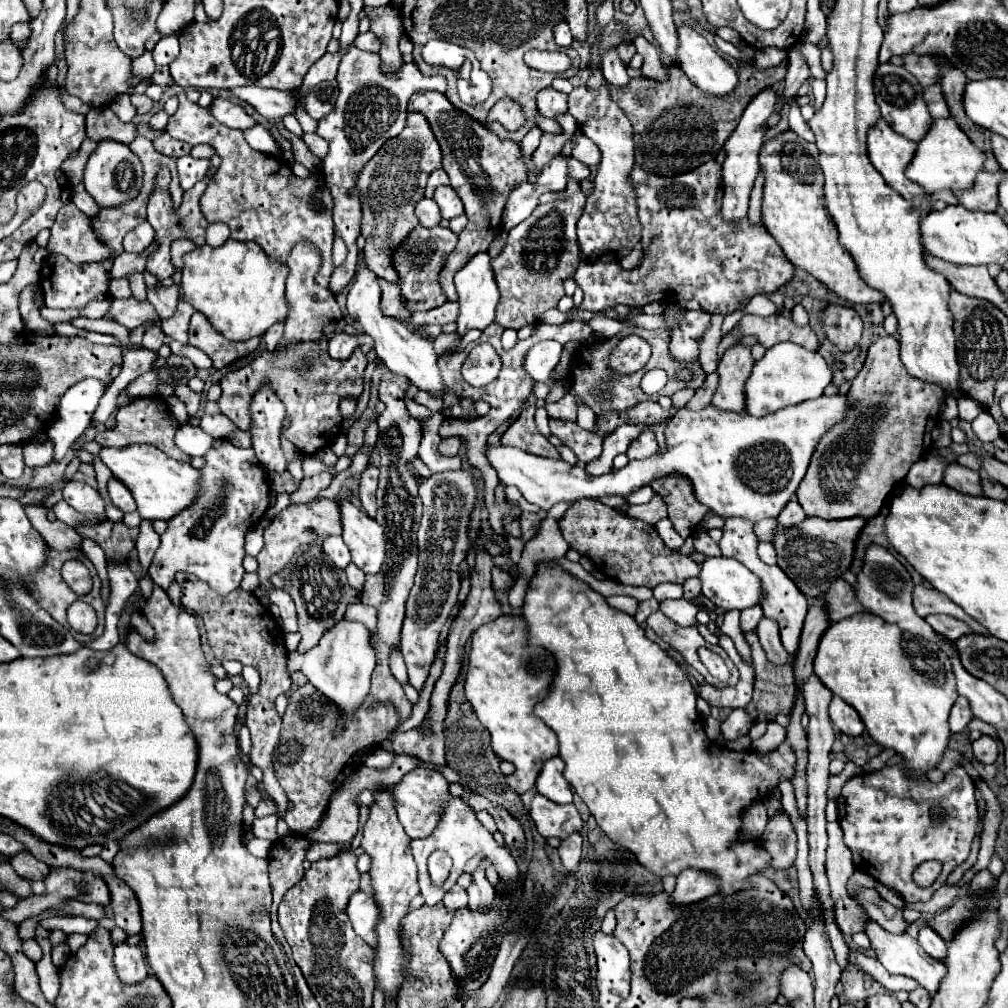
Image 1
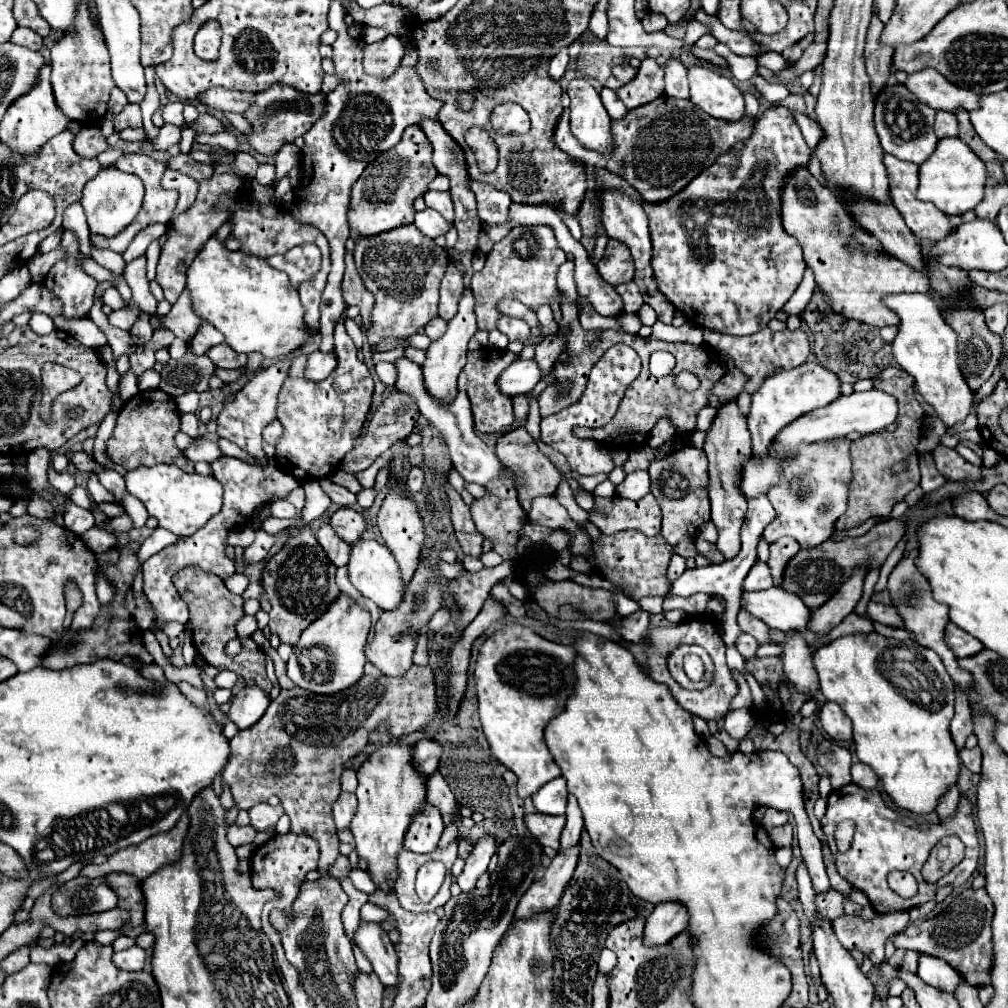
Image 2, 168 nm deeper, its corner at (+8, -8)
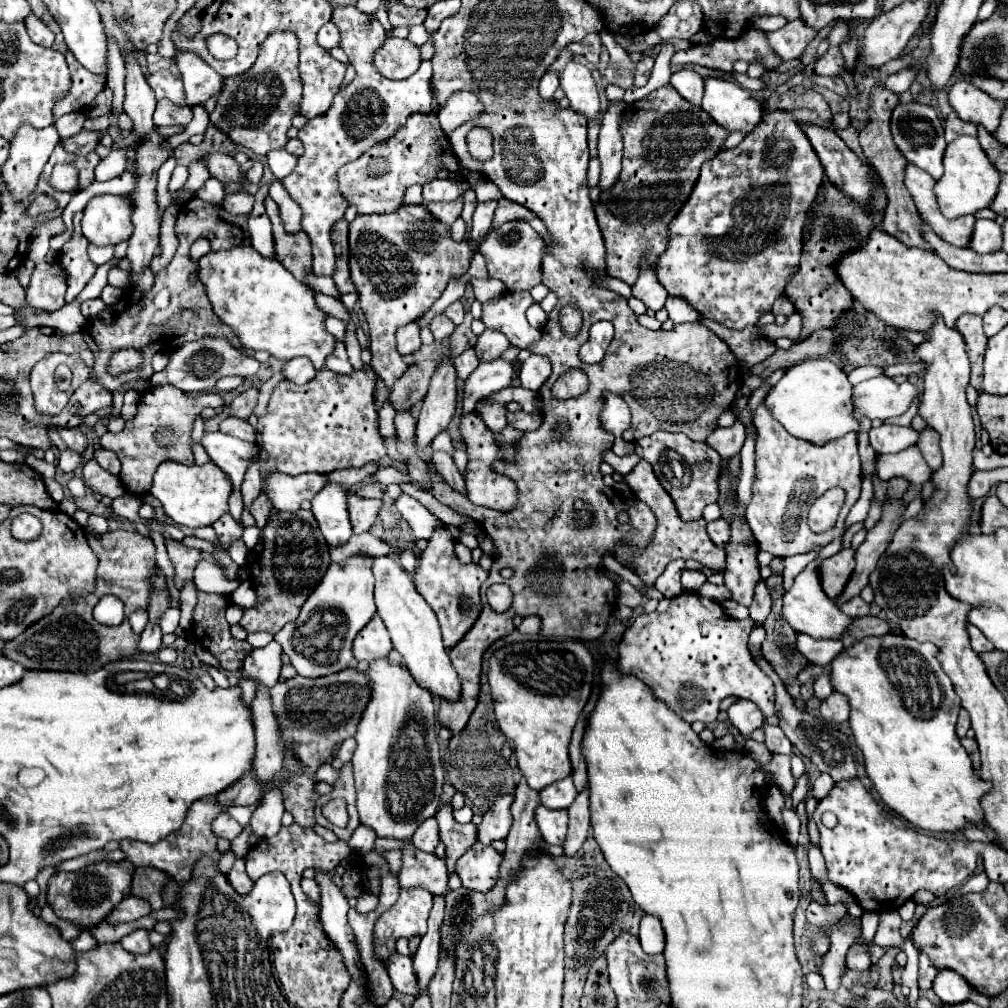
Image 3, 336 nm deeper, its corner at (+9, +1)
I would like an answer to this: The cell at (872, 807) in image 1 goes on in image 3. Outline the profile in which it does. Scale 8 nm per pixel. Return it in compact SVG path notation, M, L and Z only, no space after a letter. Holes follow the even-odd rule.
M858 777L836 783L818 803L814 821L820 829L820 849L826 859L828 879L856 895L864 911L896 911L920 889L926 889L936 897L946 895L974 873L978 855L984 847L980 841L940 839L936 835L898 829L878 813L876 799ZM826 811L838 817L834 829L828 829L822 823Z

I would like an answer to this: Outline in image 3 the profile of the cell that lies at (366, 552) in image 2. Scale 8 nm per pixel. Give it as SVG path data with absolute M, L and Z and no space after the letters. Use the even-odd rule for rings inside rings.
M380 555L380 557L370 557L372 559L372 573L376 579L374 587L374 601L376 601L376 613L382 617L394 649L404 657L404 665L410 669L412 677L416 683L430 693L436 693L442 699L454 701L460 697L460 679L450 665L448 651L442 643L440 635L440 625L430 609L430 605L416 593L416 587L410 579L410 575L396 563L394 555Z

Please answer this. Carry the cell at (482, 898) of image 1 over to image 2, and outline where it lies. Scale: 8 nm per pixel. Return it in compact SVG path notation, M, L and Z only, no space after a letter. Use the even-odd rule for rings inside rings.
M485 834L471 850L469 858L465 860L463 872L457 876L457 884L461 886L463 892L469 892L475 888L477 878L487 870L491 856L495 854L495 836Z

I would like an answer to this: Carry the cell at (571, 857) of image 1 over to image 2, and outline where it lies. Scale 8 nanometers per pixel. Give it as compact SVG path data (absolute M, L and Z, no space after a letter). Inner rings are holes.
M569 794L569 804L567 804L565 816L567 816L567 824L561 834L561 850L573 846L573 842L579 842L579 836L583 830L583 816L581 816L577 798L573 794Z

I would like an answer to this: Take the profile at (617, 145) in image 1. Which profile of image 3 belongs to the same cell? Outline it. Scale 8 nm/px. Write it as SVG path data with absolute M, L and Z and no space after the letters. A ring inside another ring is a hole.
M570 61L560 73L560 87L564 89L570 107L584 115L588 121L598 119L600 115L600 97L590 69L582 63Z

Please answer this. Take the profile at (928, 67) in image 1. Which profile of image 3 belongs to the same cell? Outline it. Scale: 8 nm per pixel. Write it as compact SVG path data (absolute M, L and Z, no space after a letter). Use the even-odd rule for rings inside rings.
M966 79L950 85L948 101L960 119L982 123L988 131L994 131L998 127L1000 113L1004 109L1004 101L992 99Z

